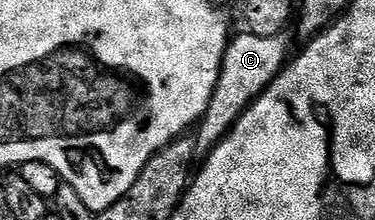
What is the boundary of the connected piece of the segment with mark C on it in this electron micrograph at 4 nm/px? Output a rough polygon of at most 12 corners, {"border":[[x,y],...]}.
{"border":[[235,34],[196,124],[209,153],[288,62],[289,34]]}

